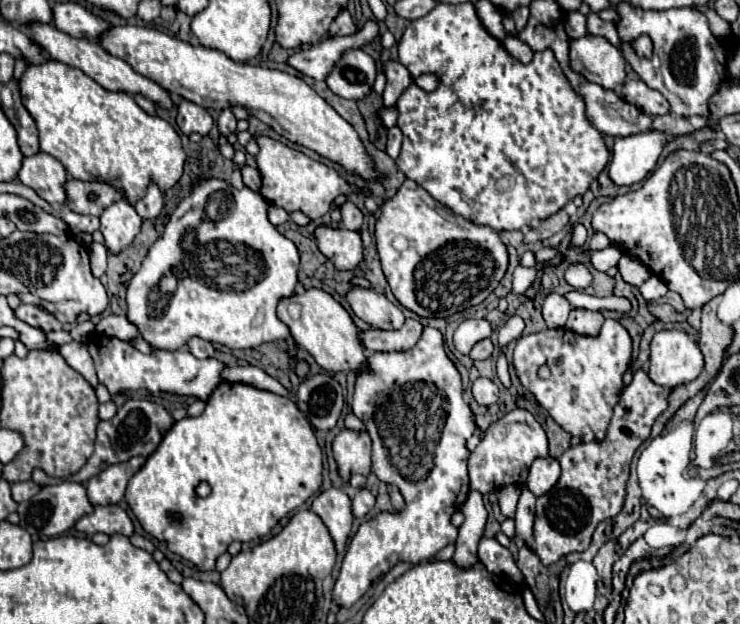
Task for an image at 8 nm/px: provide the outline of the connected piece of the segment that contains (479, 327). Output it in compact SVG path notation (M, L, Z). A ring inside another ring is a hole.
M464 320L454 332L454 346L460 354L468 354L472 346L484 338L490 338L492 328L488 320Z

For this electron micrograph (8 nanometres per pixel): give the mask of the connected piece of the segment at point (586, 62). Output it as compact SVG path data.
M586 34L570 42L570 66L586 80L614 90L626 80L626 62L618 48L600 36Z

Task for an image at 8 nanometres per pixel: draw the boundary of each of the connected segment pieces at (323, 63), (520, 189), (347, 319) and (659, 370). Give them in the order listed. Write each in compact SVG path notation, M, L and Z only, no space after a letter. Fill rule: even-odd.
M368 20L350 36L328 38L312 48L298 50L296 54L290 56L288 64L306 76L312 76L314 80L326 80L334 64L344 56L344 52L364 48L376 38L378 38L378 22Z
M472 2L438 4L426 16L422 16L418 20L412 20L410 26L406 28L400 44L398 44L398 54L400 54L400 62L410 70L412 78L416 78L420 74L436 74L440 84L434 92L426 92L422 88L418 88L416 84L412 84L400 96L396 108L398 108L398 126L404 132L404 140L402 140L402 150L400 150L400 156L396 158L396 164L406 174L406 178L414 180L436 202L450 208L454 214L458 214L458 216L462 216L462 218L466 218L474 224L490 226L496 232L500 232L500 230L520 230L520 228L528 226L534 218L548 218L548 216L556 214L560 208L564 208L564 204L570 202L572 198L582 196L590 188L590 182L604 170L604 166L608 162L608 150L606 150L606 144L602 140L602 134L588 122L586 110L584 110L584 100L568 86L568 80L564 78L556 58L552 58L552 50L536 52L532 62L522 64L520 60L512 58L504 50L504 46L484 30Z
M310 288L304 294L294 294L292 298L280 302L278 316L290 328L298 346L308 350L324 370L328 372L354 370L356 374L368 370L368 358L364 354L364 344L360 342L358 326L354 324L346 308L340 302L336 302L328 292Z
M662 330L652 338L652 356L648 376L664 390L674 390L700 376L704 358L694 342L682 330Z

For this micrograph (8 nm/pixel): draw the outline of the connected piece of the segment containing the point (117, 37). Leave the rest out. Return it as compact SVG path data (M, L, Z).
M112 26L100 36L100 46L108 54L128 62L138 74L144 74L164 86L170 94L186 98L202 108L224 110L230 106L242 106L248 114L256 116L284 138L316 150L362 178L380 178L356 130L298 76L262 66L240 64L220 50L194 46L146 26Z

